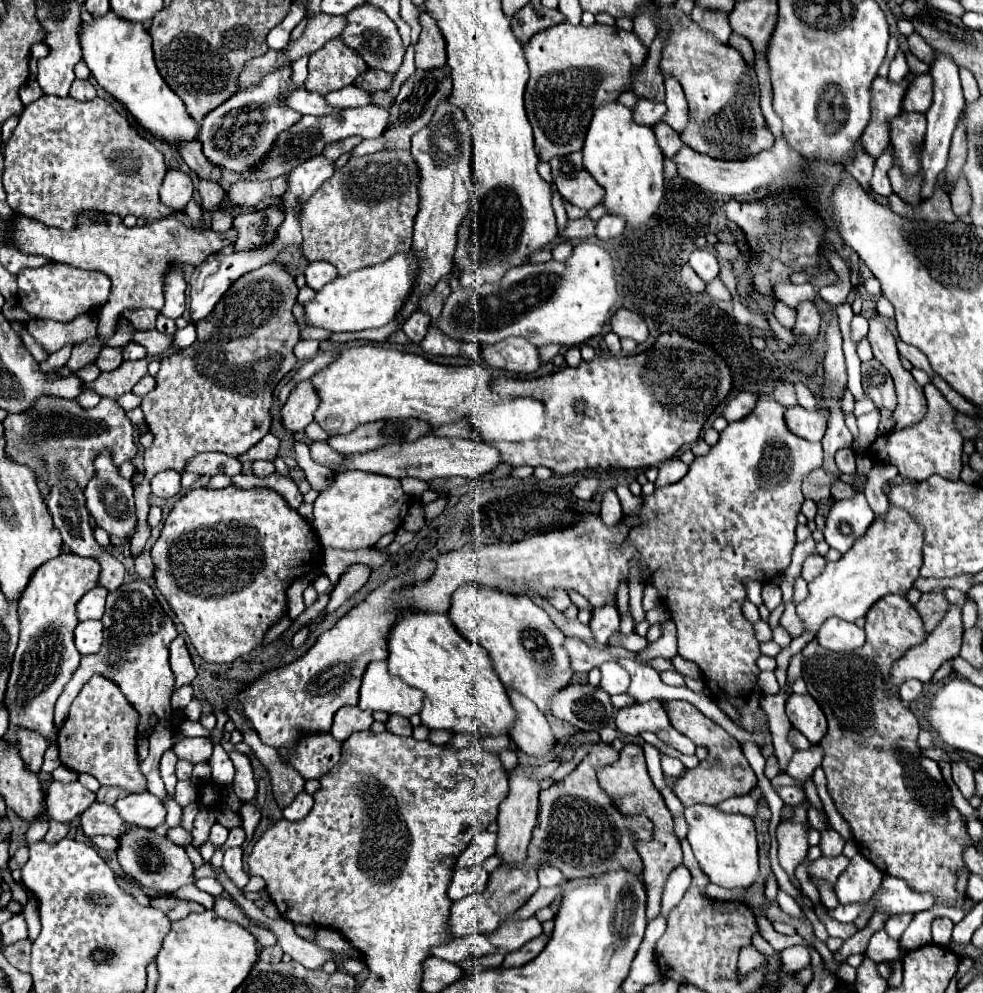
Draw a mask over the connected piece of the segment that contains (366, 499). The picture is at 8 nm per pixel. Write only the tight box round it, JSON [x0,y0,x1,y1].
[312,471,410,549]

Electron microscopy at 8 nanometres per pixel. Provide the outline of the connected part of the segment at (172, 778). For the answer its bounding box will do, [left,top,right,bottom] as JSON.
[160,749,178,797]

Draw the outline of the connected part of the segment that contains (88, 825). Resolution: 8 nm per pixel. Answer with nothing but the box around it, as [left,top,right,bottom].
[82,803,130,837]

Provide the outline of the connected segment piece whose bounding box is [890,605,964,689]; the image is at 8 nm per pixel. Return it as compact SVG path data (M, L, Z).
M950 605L950 609L946 611L942 623L938 623L938 627L928 635L928 639L918 645L918 647L912 647L902 659L898 659L892 667L892 677L890 677L890 687L892 689L898 689L902 681L906 679L918 679L922 683L930 683L932 681L932 675L938 671L938 667L948 661L948 659L954 659L960 651L960 645L962 645L962 633L964 633L964 623L962 623L962 607L958 605Z

